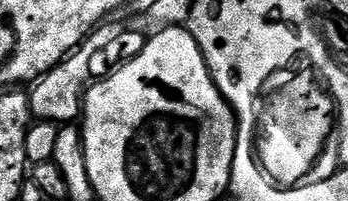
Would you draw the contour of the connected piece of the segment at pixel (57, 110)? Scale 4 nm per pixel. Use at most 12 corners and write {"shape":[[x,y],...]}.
{"shape":[[109,21],[32,84],[34,120],[82,114],[89,66],[121,35]]}

